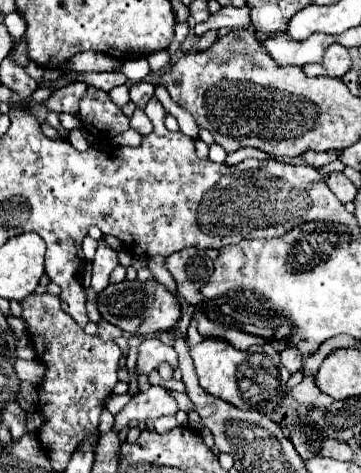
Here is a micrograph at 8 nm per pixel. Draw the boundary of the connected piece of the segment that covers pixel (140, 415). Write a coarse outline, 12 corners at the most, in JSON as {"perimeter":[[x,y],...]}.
{"perimeter":[[152,385],[116,415],[122,431],[132,419],[176,415],[172,393]]}

